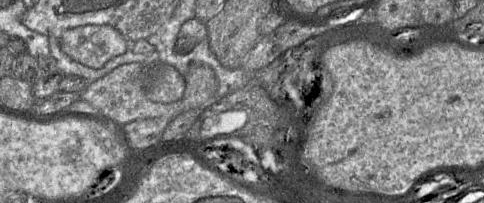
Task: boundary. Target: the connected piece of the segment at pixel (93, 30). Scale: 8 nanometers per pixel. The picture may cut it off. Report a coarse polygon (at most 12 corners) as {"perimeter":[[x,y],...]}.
{"perimeter":[[84,25],[61,36],[64,53],[102,68],[130,49],[110,25]]}

